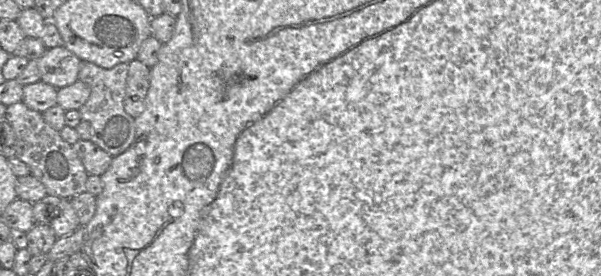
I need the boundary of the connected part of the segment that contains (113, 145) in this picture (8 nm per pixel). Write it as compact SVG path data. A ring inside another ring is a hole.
M81 61L78 80L87 84L90 95L79 109L81 119L91 125L90 141L112 158L122 154L132 144L135 136L135 122L124 109L124 97L128 75L128 64L120 63L112 68L102 68L88 61Z

